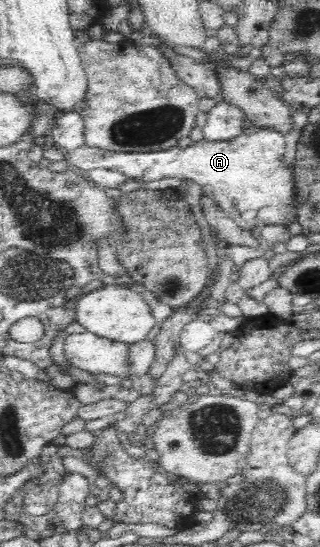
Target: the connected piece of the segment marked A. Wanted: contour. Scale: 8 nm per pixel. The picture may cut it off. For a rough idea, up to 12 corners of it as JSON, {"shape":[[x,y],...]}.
{"shape":[[285,136],[66,152],[69,170],[195,182],[241,229],[291,222]]}

